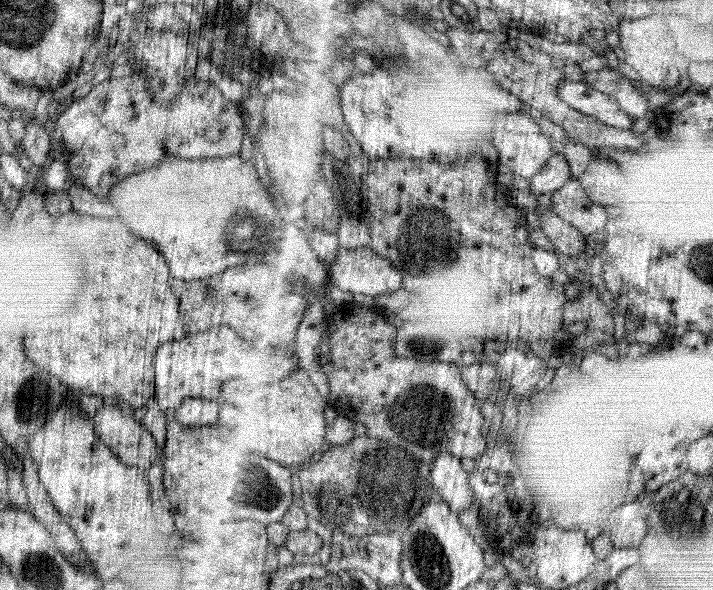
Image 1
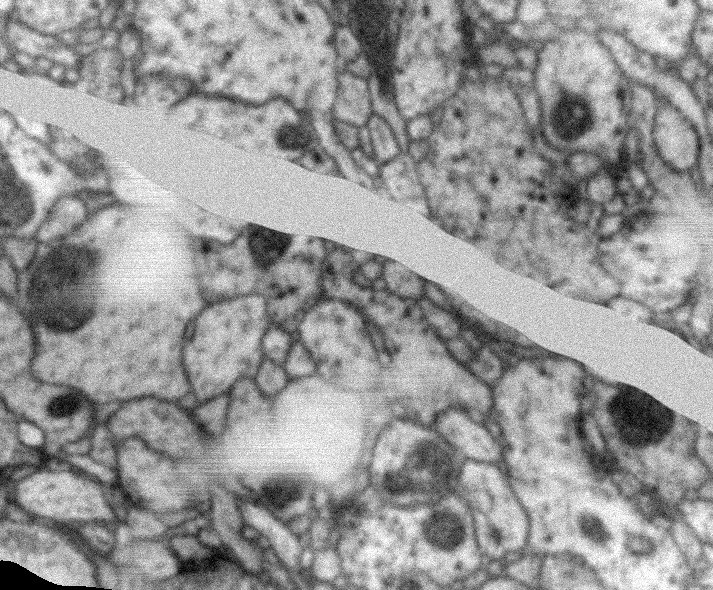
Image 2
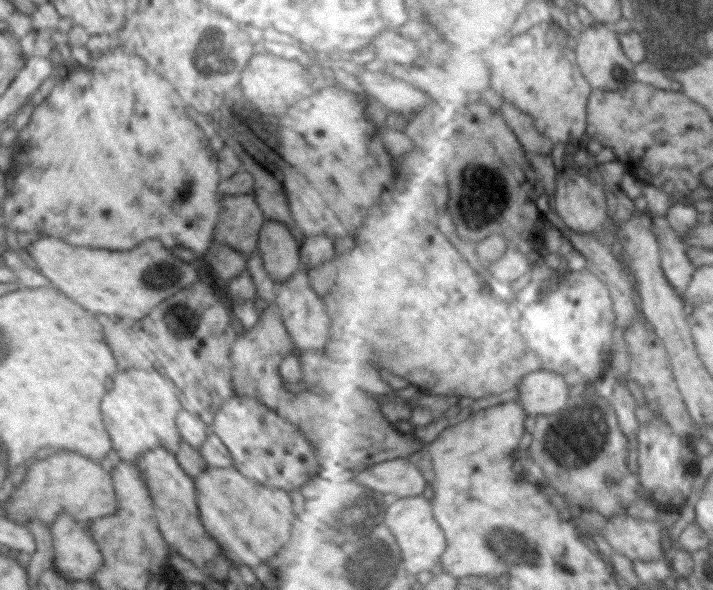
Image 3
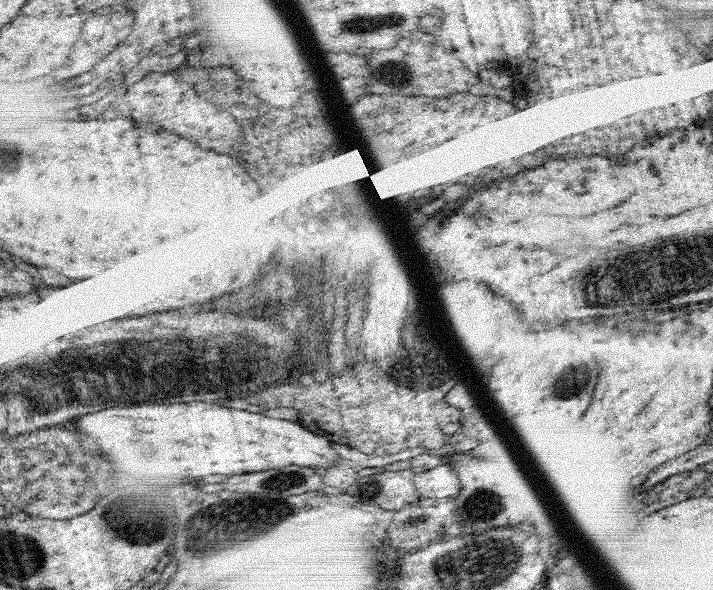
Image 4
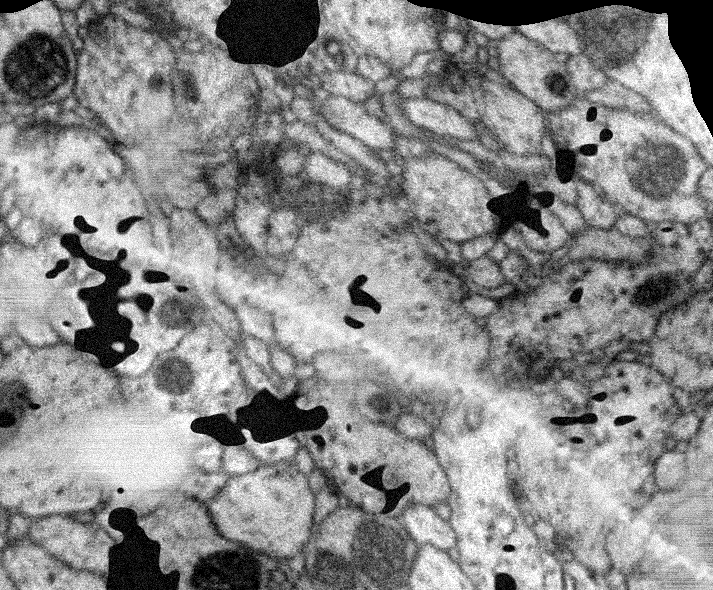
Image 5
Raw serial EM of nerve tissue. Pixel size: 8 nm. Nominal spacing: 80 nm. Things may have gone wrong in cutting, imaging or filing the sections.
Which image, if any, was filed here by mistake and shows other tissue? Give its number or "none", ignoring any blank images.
4

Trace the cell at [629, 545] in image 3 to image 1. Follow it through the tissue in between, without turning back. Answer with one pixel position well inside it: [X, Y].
[627, 525]

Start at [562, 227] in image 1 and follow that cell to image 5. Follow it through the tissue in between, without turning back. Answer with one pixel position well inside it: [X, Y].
[485, 272]

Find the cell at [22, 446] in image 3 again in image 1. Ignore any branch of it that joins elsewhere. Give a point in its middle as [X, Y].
[92, 306]

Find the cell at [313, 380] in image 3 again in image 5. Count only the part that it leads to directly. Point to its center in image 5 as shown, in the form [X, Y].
[332, 366]

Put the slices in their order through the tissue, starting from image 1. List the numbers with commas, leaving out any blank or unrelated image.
1, 5, 2, 3

